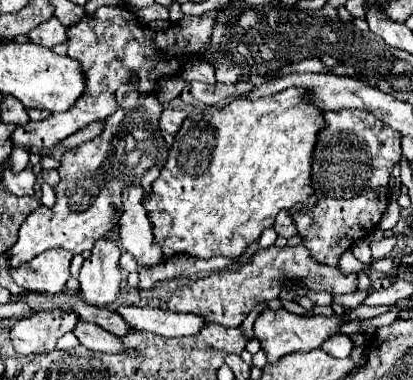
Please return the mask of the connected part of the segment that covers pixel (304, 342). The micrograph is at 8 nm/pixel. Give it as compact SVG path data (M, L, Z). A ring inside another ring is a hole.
M265 309L255 319L253 331L255 331L255 337L261 341L261 349L265 349L269 363L273 363L273 361L277 361L279 357L283 357L287 353L311 351L311 349L321 347L321 343L327 341L327 337L341 333L341 327L345 323L347 323L345 315L331 315L331 317L325 317L325 315L309 315L307 317L307 315L295 315L295 313L287 311L287 309L277 309L277 311Z

